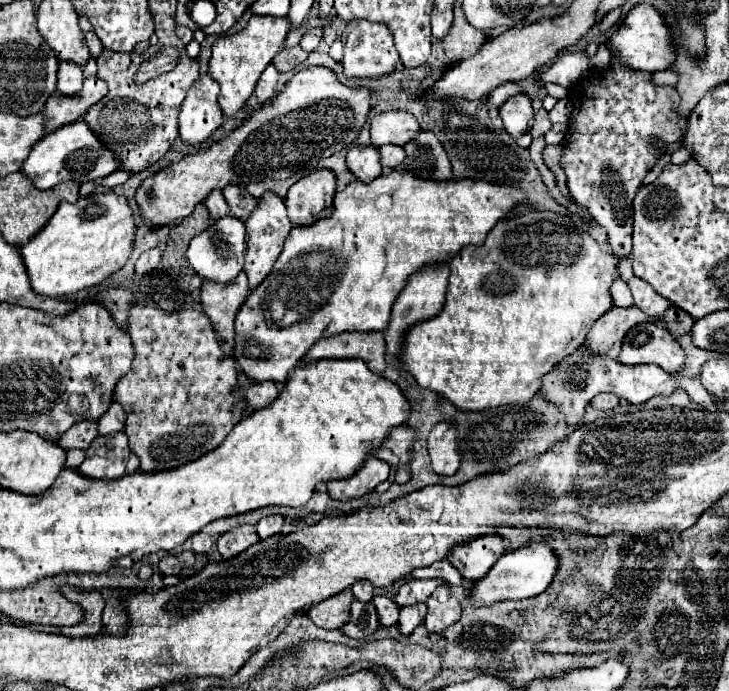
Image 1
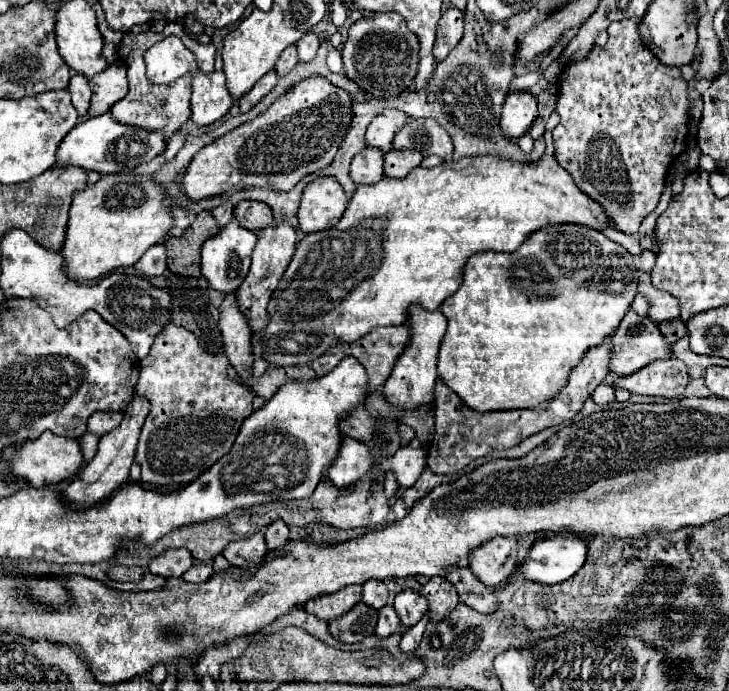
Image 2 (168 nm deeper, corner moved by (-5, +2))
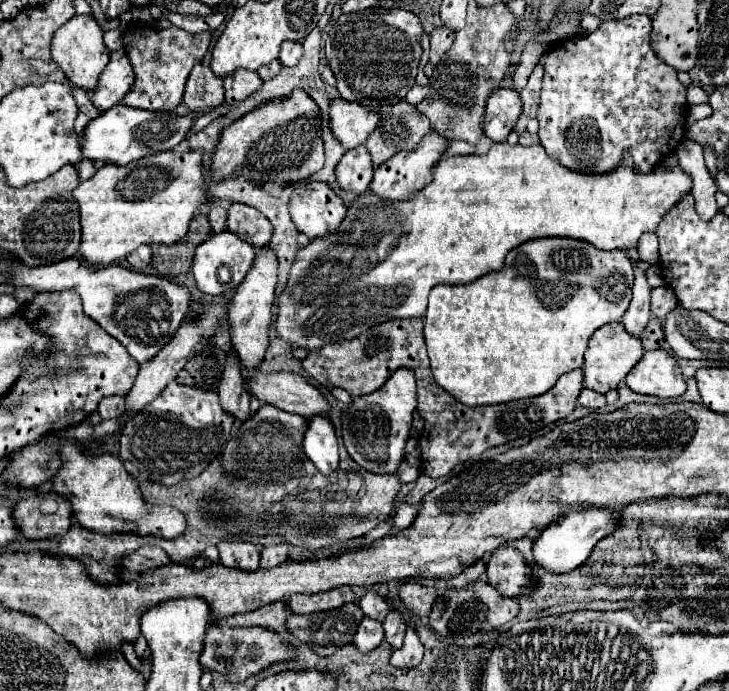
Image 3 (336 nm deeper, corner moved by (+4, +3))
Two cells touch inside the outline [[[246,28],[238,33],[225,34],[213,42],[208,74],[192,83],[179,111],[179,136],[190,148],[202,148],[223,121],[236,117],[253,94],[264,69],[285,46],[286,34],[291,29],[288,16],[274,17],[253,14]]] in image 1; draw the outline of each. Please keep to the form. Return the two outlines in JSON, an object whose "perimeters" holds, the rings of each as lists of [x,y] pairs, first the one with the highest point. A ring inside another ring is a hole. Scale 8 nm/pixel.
{"perimeters":[[[[253,14],[249,20],[246,28],[230,36],[221,35],[211,47],[208,75],[220,85],[218,102],[227,119],[236,117],[239,110],[246,105],[262,72],[285,46],[286,34],[291,29],[288,16],[274,17]]],[[[202,74],[192,83],[179,111],[179,136],[190,148],[202,148],[223,121],[227,119],[218,102],[220,85],[208,74]]]]}

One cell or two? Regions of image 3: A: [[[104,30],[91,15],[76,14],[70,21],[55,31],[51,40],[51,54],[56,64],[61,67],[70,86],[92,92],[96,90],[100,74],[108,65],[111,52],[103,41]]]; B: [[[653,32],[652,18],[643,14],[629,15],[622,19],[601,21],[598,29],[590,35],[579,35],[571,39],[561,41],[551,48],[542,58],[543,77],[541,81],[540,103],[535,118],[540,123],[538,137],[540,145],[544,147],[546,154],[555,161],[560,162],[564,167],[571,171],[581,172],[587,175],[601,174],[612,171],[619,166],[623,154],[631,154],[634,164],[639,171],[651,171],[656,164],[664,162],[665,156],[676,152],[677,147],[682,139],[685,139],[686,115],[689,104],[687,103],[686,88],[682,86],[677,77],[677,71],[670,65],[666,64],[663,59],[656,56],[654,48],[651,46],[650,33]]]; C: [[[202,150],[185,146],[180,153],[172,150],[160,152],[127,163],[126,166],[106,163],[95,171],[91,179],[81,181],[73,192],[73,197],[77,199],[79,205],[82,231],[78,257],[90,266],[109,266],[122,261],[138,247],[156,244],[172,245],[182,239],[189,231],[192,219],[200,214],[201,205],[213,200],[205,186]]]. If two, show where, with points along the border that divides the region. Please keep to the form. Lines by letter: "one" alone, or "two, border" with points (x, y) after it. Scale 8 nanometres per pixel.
A: one
B: one
C: one

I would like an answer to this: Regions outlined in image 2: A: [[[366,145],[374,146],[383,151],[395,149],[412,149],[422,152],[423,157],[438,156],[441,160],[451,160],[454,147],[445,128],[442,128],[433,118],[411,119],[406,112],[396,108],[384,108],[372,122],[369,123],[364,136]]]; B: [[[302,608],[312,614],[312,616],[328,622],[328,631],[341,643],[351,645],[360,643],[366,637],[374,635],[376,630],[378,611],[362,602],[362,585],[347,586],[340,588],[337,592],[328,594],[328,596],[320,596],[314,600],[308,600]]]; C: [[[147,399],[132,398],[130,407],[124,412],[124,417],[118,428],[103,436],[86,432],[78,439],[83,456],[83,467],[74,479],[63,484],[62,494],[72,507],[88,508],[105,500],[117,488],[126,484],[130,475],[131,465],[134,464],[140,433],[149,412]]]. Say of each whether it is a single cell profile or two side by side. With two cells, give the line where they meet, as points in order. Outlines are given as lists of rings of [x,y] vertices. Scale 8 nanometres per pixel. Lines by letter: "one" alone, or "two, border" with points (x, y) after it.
A: two, border (412, 119), (395, 134), (391, 140), (392, 147)
B: two, border (361, 602), (359, 601), (329, 623)
C: two, border (100, 437), (96, 446), (96, 452), (83, 466)

